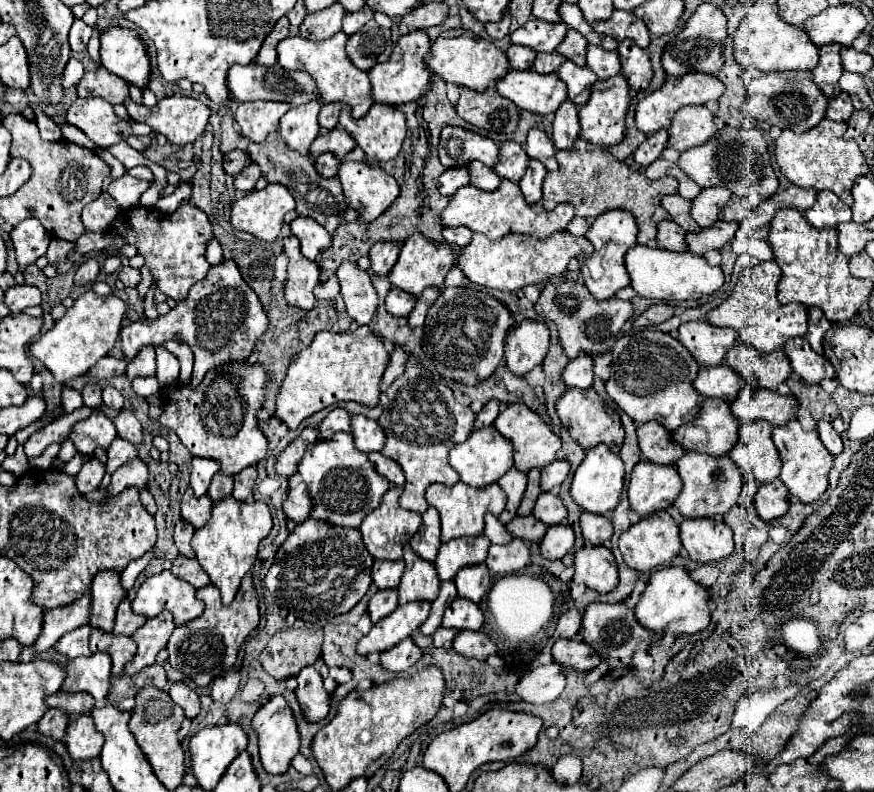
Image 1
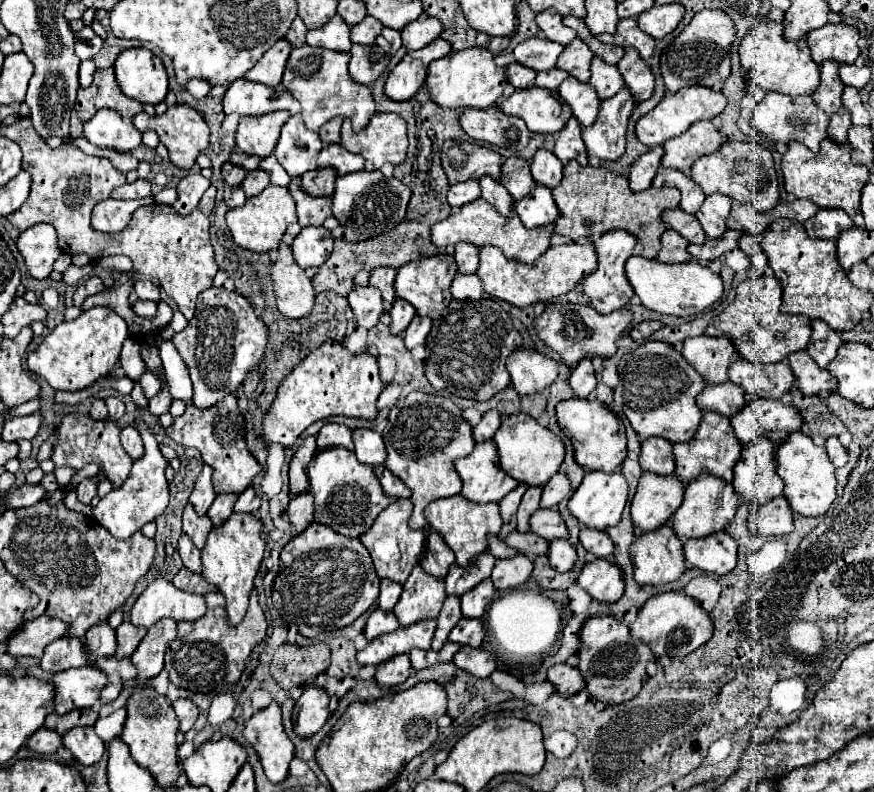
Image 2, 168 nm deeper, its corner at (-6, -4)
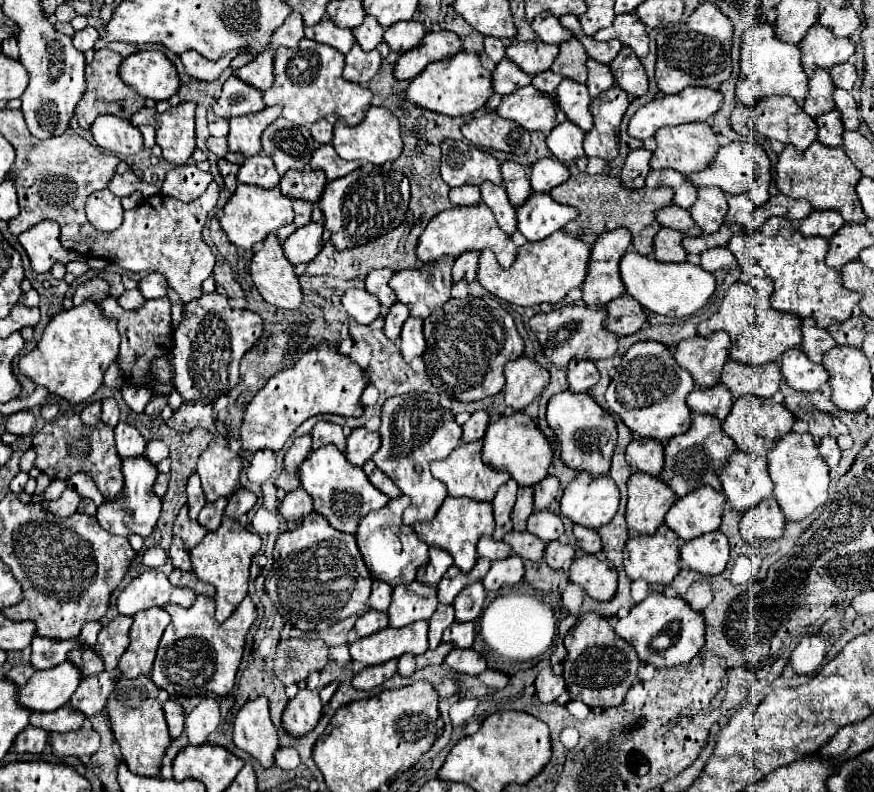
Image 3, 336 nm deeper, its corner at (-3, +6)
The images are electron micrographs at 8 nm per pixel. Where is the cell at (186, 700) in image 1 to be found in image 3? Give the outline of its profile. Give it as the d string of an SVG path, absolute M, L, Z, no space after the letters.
M169 699L165 705L163 705L163 711L165 711L165 719L167 719L167 725L169 725L169 733L173 739L177 739L183 731L183 719L185 719L185 711L181 707L179 701L173 701Z

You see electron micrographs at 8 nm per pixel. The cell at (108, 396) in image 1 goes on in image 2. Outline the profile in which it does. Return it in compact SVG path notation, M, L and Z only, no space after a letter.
M108 397L106 405L108 405L108 417L112 421L118 421L124 415L124 403L118 397Z

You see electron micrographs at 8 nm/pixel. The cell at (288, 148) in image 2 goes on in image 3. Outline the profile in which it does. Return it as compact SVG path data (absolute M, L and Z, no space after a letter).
M279 117L261 137L263 153L273 159L275 169L285 175L289 169L303 171L313 151L317 149L315 139L303 125L291 125L291 121Z

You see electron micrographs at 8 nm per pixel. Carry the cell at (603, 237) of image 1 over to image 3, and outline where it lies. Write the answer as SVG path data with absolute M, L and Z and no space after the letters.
M613 229L601 233L591 249L589 271L581 285L583 301L589 307L607 305L625 293L619 277L619 261L631 243L629 229Z

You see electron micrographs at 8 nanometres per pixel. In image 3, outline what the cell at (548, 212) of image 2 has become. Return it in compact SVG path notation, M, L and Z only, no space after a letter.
M531 193L531 197L517 209L517 229L529 241L539 241L563 229L577 215L577 209L557 203L549 193Z

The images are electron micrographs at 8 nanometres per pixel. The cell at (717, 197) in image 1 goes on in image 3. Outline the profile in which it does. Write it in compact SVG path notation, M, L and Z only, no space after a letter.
M699 187L699 197L689 211L703 233L715 233L723 225L727 213L725 193L715 187Z

